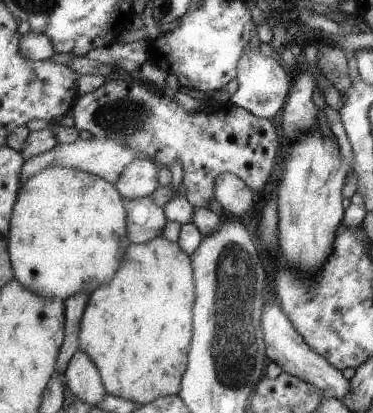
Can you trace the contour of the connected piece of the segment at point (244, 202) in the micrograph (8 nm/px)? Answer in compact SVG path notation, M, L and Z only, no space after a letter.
M223 173L216 178L215 200L233 216L243 216L254 206L254 195L236 174Z

